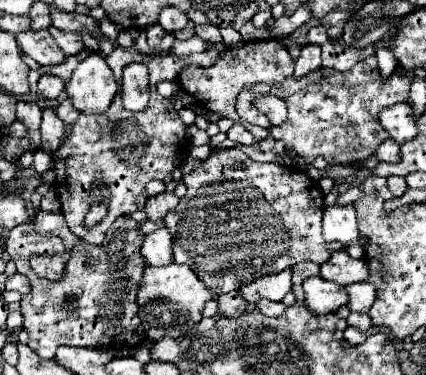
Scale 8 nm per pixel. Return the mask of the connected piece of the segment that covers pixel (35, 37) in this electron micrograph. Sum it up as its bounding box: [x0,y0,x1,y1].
[16,29,64,65]

